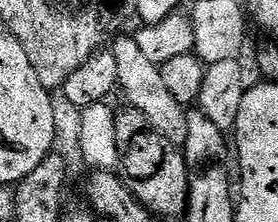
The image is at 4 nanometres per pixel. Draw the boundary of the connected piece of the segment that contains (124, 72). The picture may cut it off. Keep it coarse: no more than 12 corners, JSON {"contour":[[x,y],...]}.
{"contour":[[136,38],[111,50],[124,102],[172,143],[187,141],[186,104]]}

